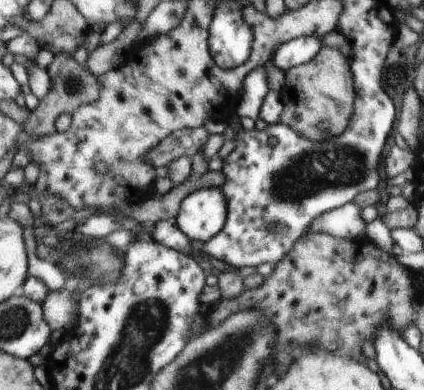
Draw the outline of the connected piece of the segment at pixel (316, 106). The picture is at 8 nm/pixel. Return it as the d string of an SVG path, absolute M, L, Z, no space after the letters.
M324 46L312 61L285 72L285 104L280 122L312 141L343 135L351 117L351 103L354 103L353 71L349 69L347 57L339 49Z

